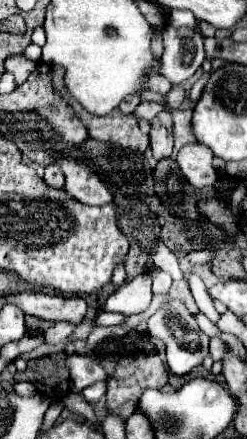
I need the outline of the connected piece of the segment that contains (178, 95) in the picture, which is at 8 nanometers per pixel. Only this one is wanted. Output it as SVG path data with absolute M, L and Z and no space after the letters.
M174 86L166 95L166 102L173 108L178 109L187 96L187 91L178 86Z

